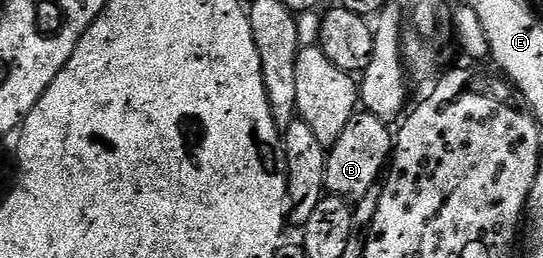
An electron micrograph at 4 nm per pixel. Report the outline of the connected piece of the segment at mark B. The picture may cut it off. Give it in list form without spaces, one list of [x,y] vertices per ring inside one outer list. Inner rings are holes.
[[[355,112],[352,120],[348,120],[344,132],[340,132],[340,140],[329,147],[326,155],[326,188],[333,197],[362,200],[377,180],[379,183],[394,149],[394,138],[390,129],[376,115],[365,112]]]

